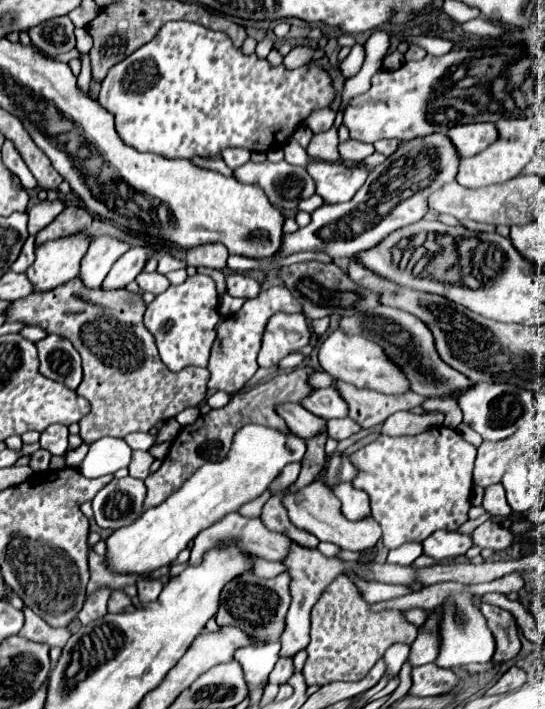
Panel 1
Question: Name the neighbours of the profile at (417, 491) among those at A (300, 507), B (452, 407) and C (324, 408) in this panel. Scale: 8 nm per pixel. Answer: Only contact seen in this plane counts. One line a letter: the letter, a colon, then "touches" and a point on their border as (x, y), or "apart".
A: touches (377, 524)
B: touches (449, 427)
C: apart

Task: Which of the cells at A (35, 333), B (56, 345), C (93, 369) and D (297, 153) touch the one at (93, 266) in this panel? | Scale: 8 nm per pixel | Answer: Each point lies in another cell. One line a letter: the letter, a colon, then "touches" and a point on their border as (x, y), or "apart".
A: apart
B: apart
C: touches (87, 286)
D: apart

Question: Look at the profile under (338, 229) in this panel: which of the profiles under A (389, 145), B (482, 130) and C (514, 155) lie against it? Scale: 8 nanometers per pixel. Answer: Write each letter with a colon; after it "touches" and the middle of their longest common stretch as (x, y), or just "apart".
A: touches (395, 151)
B: touches (453, 145)
C: touches (457, 169)

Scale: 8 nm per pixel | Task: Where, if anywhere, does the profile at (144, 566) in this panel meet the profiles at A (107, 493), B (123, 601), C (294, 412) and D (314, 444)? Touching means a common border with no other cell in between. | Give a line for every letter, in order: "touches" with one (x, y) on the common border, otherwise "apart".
A: touches (129, 523)
B: apart
C: touches (298, 436)
D: touches (305, 450)

